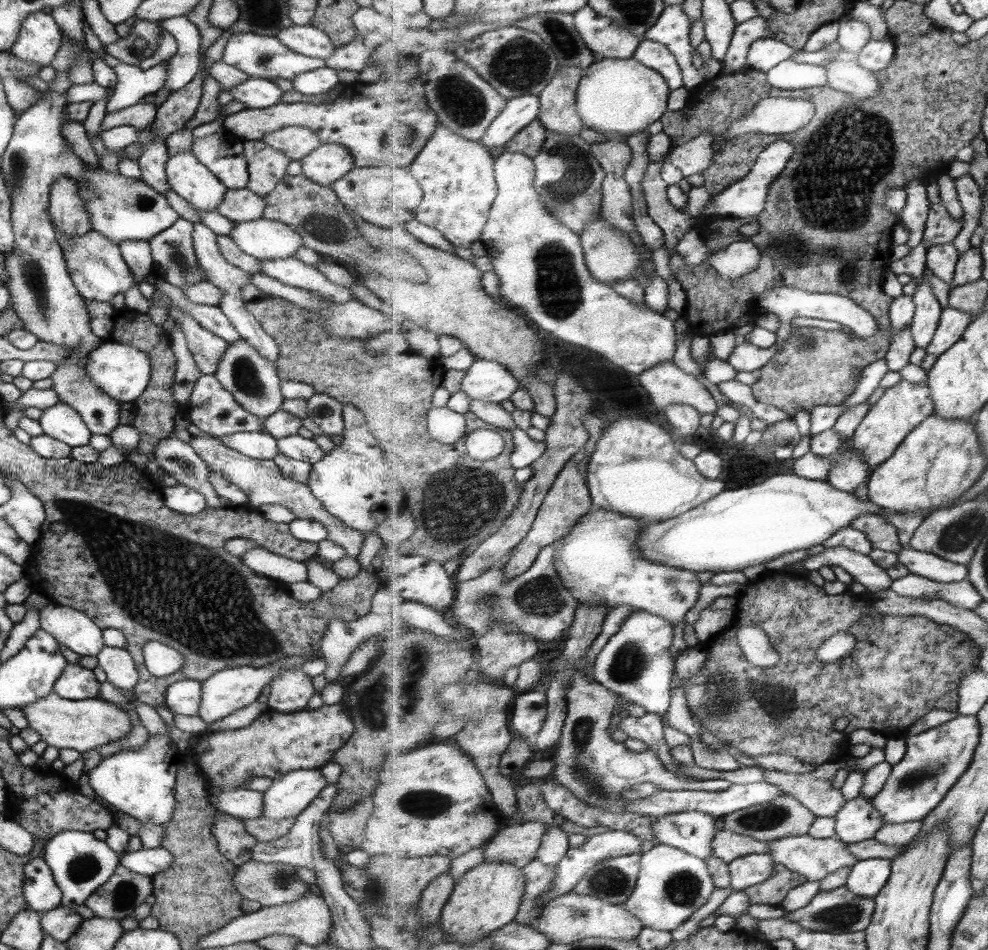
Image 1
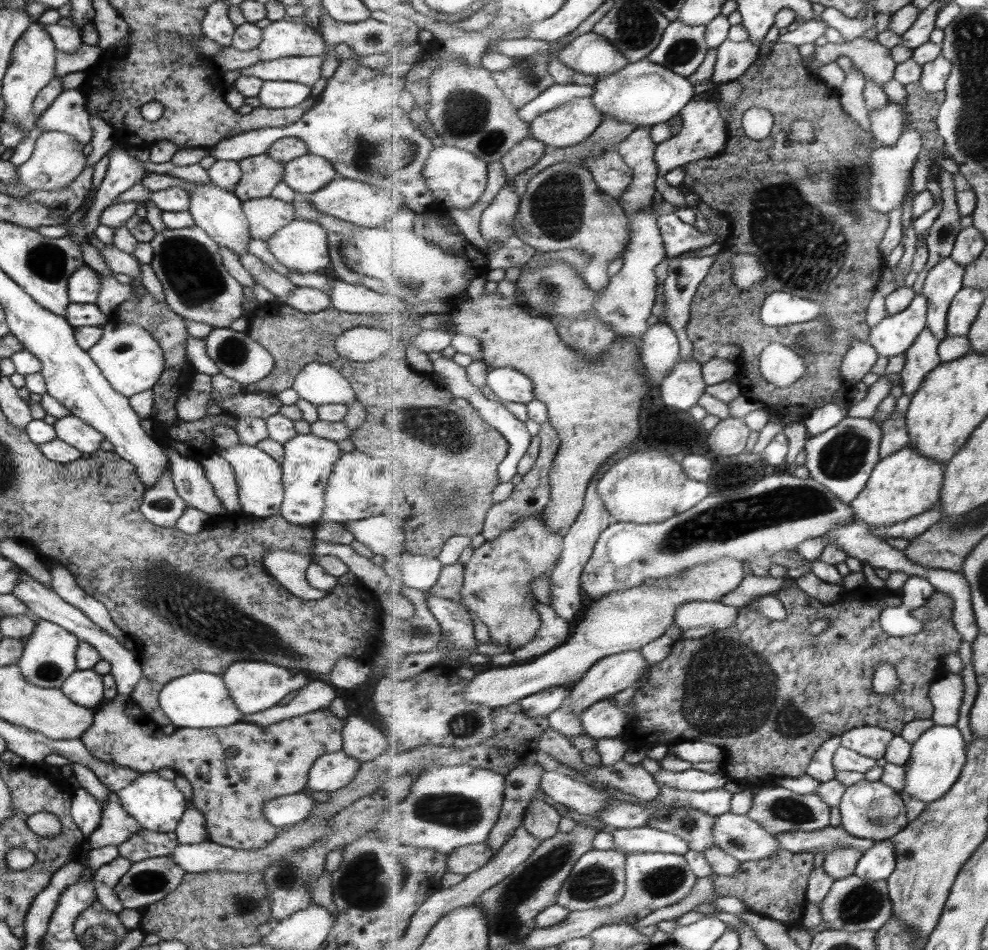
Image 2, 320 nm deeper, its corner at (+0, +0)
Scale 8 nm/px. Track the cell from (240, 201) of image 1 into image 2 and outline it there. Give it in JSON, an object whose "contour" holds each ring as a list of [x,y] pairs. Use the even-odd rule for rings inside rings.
{"contour":[[[266,197],[243,201],[242,213],[248,222],[250,238],[269,240],[294,219],[292,204]]]}

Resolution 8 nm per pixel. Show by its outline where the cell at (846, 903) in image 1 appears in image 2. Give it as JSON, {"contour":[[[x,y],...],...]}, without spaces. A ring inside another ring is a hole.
{"contour":[[[856,874],[836,880],[831,892],[820,904],[823,923],[827,923],[828,928],[833,930],[849,932],[874,930],[878,932],[894,916],[888,880],[869,880]]]}

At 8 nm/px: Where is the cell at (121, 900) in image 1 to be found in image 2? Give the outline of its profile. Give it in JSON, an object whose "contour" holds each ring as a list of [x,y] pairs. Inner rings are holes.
{"contour":[[[169,856],[153,857],[131,863],[114,891],[122,908],[140,909],[173,892],[187,874]]]}

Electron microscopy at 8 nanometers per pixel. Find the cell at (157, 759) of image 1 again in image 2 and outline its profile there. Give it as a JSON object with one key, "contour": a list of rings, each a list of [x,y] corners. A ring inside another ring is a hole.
{"contour":[[[155,772],[140,773],[131,784],[115,794],[129,817],[143,829],[158,833],[174,832],[189,803],[173,785],[173,781],[161,779]]]}

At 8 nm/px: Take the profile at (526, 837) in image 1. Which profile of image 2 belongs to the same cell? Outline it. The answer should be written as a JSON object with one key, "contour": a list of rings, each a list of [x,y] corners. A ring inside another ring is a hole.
{"contour":[[[488,842],[456,848],[448,854],[448,872],[471,874],[483,868],[495,854]]]}

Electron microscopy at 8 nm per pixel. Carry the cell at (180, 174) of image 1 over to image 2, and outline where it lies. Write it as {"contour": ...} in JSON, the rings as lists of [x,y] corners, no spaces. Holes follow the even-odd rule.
{"contour":[[[196,184],[195,189],[188,195],[189,207],[187,211],[193,217],[195,227],[206,232],[208,238],[214,240],[217,246],[229,248],[233,254],[238,256],[238,259],[244,252],[248,252],[247,245],[251,238],[239,198],[213,184]]]}

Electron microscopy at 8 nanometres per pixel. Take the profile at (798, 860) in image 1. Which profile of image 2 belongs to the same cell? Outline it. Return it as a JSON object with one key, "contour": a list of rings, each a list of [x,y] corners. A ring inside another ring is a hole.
{"contour":[[[727,812],[714,822],[715,844],[742,863],[776,855],[782,848],[776,835],[747,815]]]}

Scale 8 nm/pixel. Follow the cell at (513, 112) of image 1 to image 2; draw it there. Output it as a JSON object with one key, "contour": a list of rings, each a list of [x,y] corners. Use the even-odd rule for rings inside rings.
{"contour":[[[555,84],[547,89],[545,93],[539,95],[535,101],[532,101],[523,108],[519,108],[519,116],[521,116],[527,124],[531,124],[536,119],[539,119],[539,116],[545,115],[546,112],[563,107],[565,104],[573,103],[576,99],[583,99],[585,97],[592,99],[593,93],[595,93],[595,90],[593,90],[591,86]]]}

